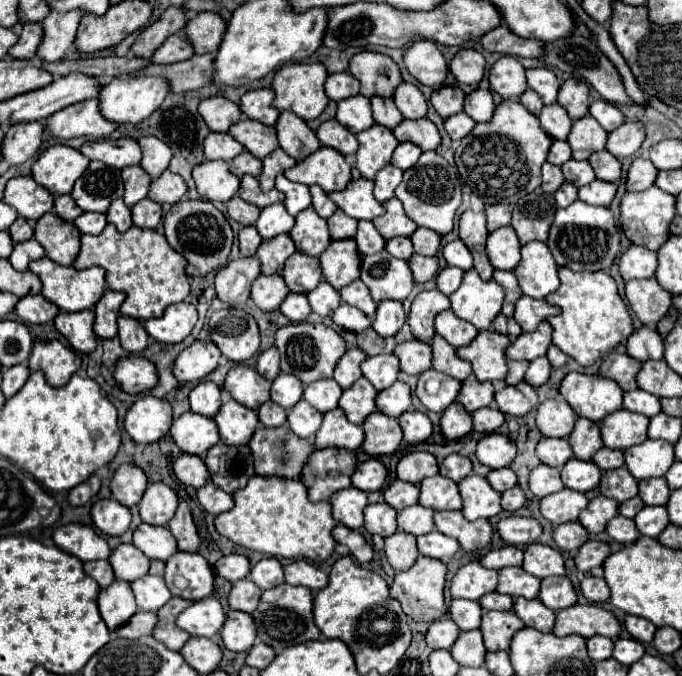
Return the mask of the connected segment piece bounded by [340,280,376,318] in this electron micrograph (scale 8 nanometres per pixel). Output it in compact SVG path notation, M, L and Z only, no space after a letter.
M354 280L352 284L344 286L340 290L340 296L342 296L342 302L346 302L346 304L358 308L358 310L362 310L368 318L374 316L376 304L374 304L374 300L370 296L370 290L364 286L362 280Z

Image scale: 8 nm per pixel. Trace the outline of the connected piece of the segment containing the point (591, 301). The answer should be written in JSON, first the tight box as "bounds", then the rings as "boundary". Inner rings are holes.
{"bounds":[546,268,634,366],"boundary":[[[560,268],[558,274],[560,274],[560,288],[546,296],[548,304],[562,308],[560,316],[552,316],[548,320],[554,330],[552,344],[558,346],[566,356],[574,358],[578,364],[592,366],[598,358],[610,352],[616,344],[626,342],[626,338],[634,332],[632,318],[610,274],[572,272],[570,268]]]}

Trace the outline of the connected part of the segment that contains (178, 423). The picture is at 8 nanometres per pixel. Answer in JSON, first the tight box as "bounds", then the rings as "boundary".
{"bounds":[170,412,220,456],"boundary":[[[186,412],[180,418],[176,418],[172,422],[170,434],[182,452],[198,456],[204,456],[206,450],[220,440],[216,422],[196,412]]]}

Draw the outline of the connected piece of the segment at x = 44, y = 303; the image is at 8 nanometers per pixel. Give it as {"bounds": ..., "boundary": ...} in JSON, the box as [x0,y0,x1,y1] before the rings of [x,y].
{"bounds":[16,294,60,324],"boundary":[[[36,294],[36,296],[20,298],[20,302],[16,304],[16,312],[26,322],[44,324],[44,322],[52,320],[60,312],[60,308],[56,304],[52,304],[52,302],[48,302],[44,296]]]}

